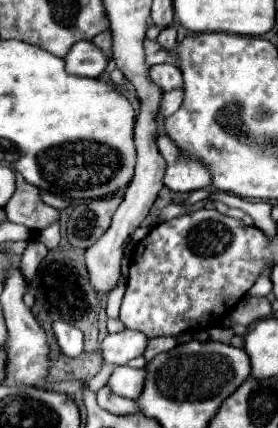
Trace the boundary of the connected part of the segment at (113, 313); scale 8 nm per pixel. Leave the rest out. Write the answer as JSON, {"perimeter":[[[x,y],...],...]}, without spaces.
{"perimeter":[[[120,278],[118,286],[108,294],[108,306],[106,306],[108,318],[118,318],[118,310],[120,310],[120,304],[122,304],[122,296],[124,296],[124,278]]]}

